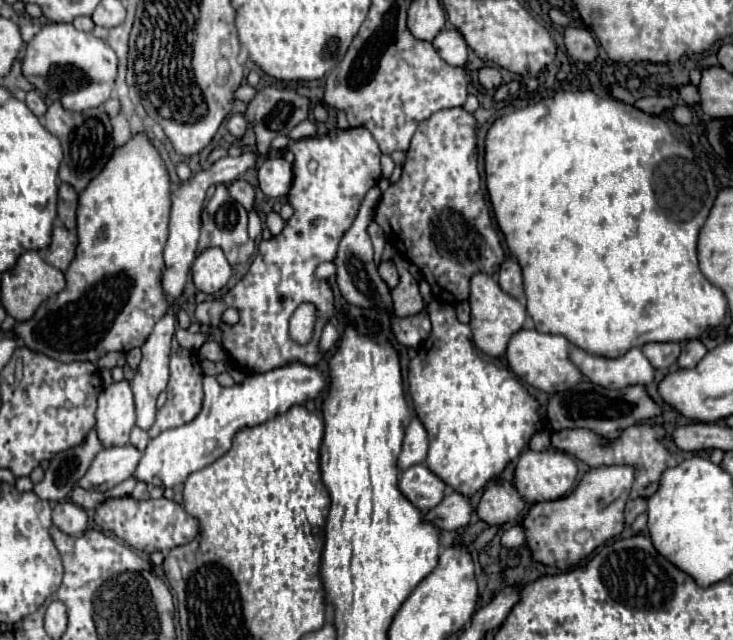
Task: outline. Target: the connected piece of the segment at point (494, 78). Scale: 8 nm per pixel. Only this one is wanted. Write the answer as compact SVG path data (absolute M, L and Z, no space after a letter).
M484 66L484 68L480 68L480 72L478 72L478 80L480 80L480 84L482 84L484 88L498 88L498 86L502 84L502 76L500 76L500 72L498 72L496 68L492 68L492 66Z

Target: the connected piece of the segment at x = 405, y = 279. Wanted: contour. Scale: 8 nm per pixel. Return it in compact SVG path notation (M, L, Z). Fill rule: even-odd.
M400 268L400 280L398 280L398 286L392 290L392 300L394 300L396 316L412 316L422 312L424 302L418 292L418 282L408 272L408 268Z

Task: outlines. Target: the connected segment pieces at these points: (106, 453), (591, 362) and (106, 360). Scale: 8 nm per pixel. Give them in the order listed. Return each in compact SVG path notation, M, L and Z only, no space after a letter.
M130 444L120 448L104 448L96 454L90 470L80 478L78 484L86 490L110 490L132 476L134 468L140 462L140 456L142 452Z
M572 346L570 360L590 382L602 388L620 390L632 384L648 384L654 378L654 368L640 348L630 348L618 358L602 358Z
M110 352L98 360L97 365L103 369L113 369L116 366L123 366L125 364L125 356L120 352Z

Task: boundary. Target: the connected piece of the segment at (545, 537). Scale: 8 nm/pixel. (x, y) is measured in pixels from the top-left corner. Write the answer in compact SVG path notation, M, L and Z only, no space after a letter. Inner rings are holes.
M600 466L588 470L572 494L556 500L542 502L528 508L522 528L526 534L526 546L532 558L546 566L568 570L598 546L624 530L624 504L628 500L632 482L636 478L634 466Z

